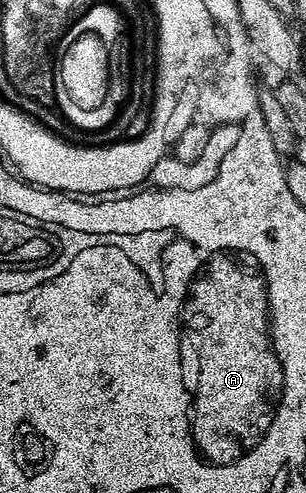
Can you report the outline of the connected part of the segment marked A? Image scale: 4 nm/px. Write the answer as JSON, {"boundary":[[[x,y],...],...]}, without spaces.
{"boundary":[[[244,252],[215,254],[205,263],[201,273],[194,278],[189,286],[189,294],[185,298],[185,305],[181,308],[181,363],[183,364],[183,376],[191,387],[193,443],[197,446],[201,457],[212,462],[214,466],[228,466],[231,462],[244,459],[250,450],[254,450],[265,439],[265,433],[269,431],[273,417],[277,415],[277,404],[281,401],[281,389],[285,385],[283,384],[283,368],[279,364],[271,341],[270,314],[271,286],[267,281],[266,271],[254,254]]]}

